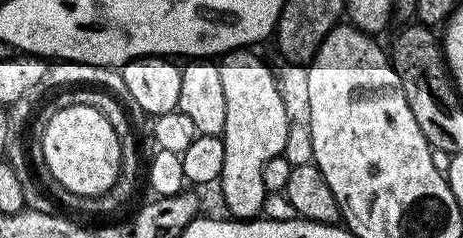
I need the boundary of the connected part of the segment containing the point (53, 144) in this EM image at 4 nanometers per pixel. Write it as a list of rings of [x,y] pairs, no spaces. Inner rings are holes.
[[[70,104],[52,116],[43,138],[44,162],[54,178],[72,194],[99,196],[118,182],[122,169],[122,137],[100,110]]]

